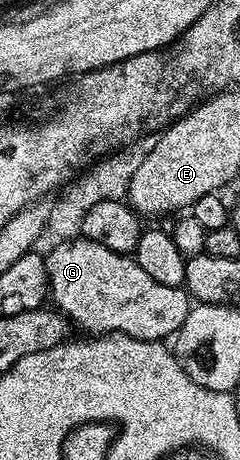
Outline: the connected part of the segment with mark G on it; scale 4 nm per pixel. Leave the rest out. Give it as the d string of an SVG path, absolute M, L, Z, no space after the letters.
M96 241L63 242L53 247L45 260L50 304L81 328L99 329L95 331L103 335L123 333L139 341L163 341L178 333L193 304L186 288L157 283L128 254L109 251L109 247L101 247Z

